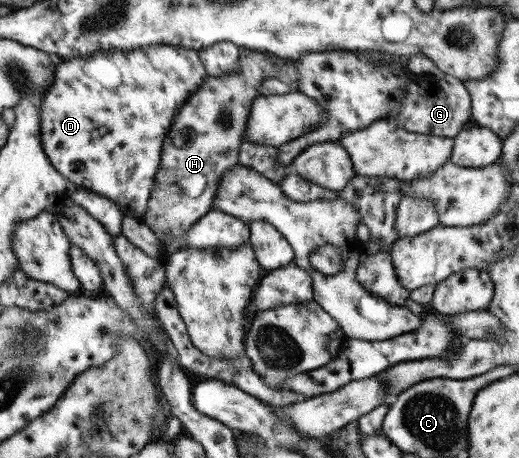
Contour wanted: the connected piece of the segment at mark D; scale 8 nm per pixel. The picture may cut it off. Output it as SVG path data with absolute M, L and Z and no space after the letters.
M165 44L143 46L133 50L105 50L95 52L85 57L74 57L63 60L54 72L54 81L49 86L47 93L43 96L41 117L41 136L43 150L53 167L65 176L69 181L76 183L81 188L93 191L103 197L113 200L115 204L123 211L124 216L129 218L142 219L147 210L147 203L153 188L155 187L155 176L159 165L161 165L161 153L163 145L168 135L171 125L173 125L174 116L177 116L179 109L193 96L204 83L207 77L203 62L199 58L199 52L193 48L184 48L181 46L172 46Z

